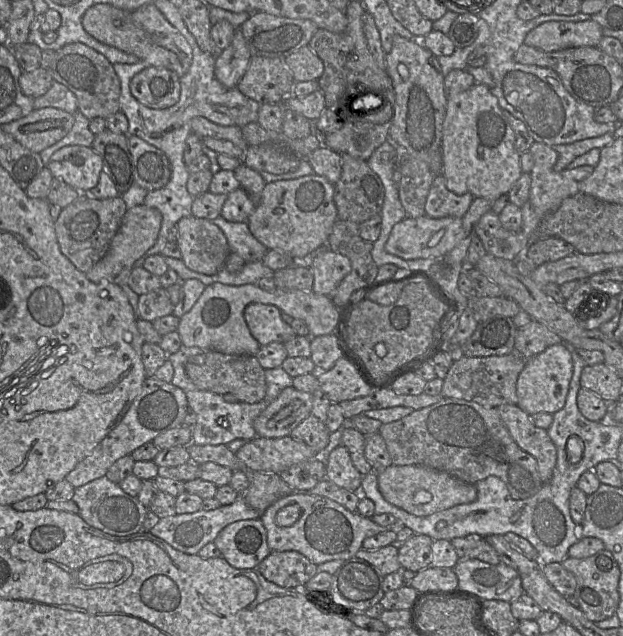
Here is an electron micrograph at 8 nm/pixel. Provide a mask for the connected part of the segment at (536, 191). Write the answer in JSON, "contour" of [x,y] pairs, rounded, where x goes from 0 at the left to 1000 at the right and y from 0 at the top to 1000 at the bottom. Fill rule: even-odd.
{"contour":[[[859,223],[849,239],[857,252],[851,270],[854,288],[849,316],[867,351],[868,344],[891,332],[905,313],[931,302],[929,288],[952,272],[953,263],[939,259],[891,269],[896,241],[886,230]]]}

